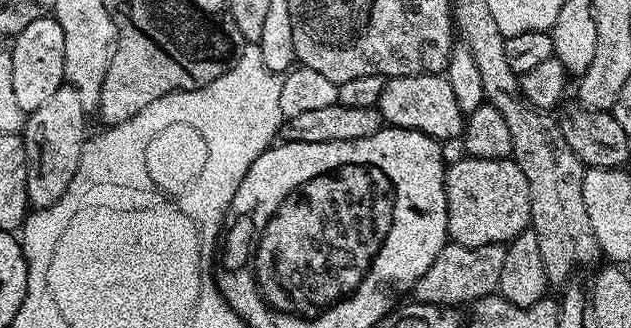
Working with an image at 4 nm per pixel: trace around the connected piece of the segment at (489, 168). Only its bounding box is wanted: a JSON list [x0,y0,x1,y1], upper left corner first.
[446,156,531,246]

